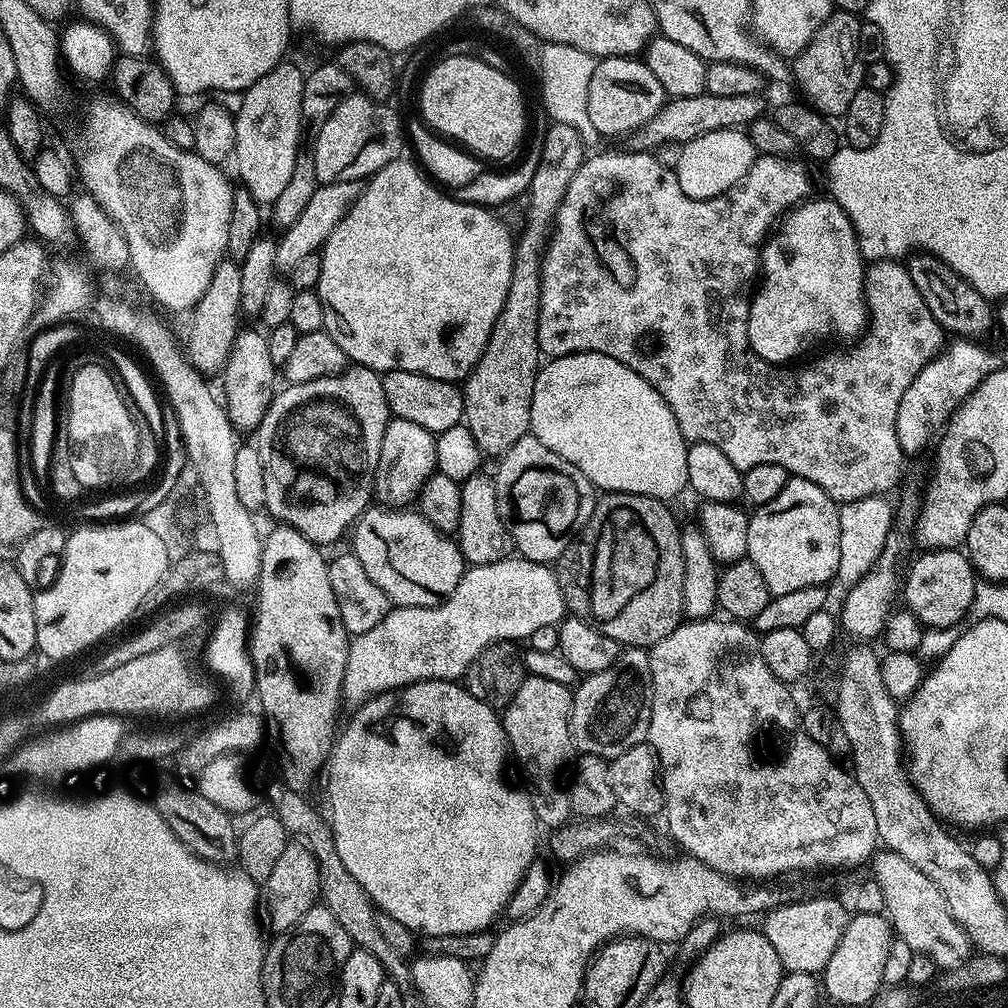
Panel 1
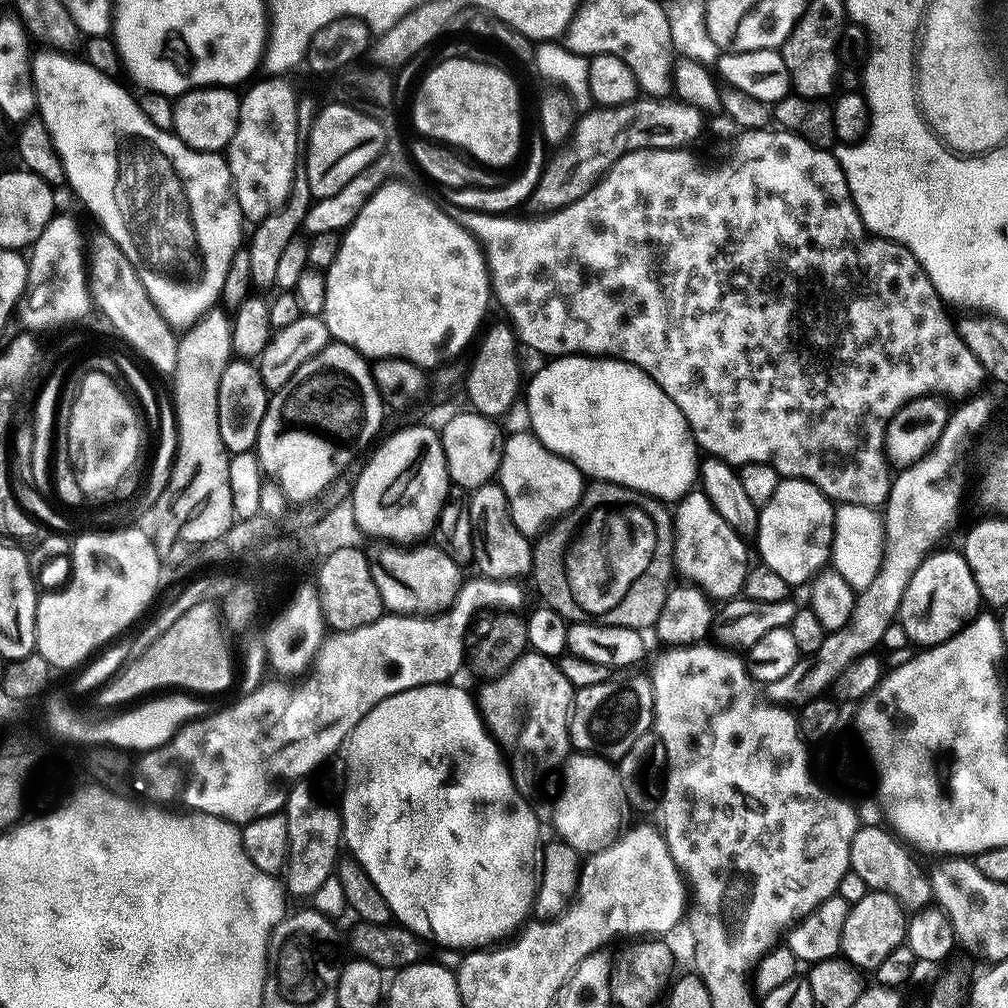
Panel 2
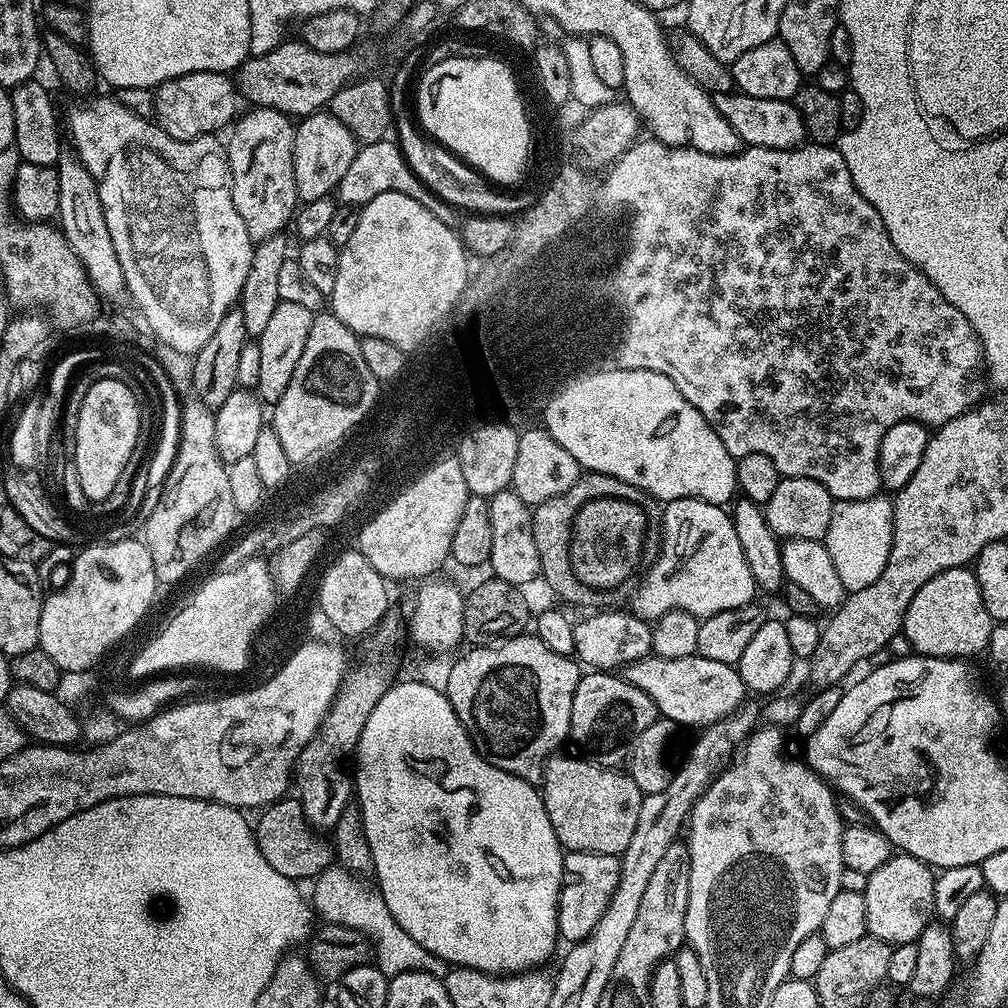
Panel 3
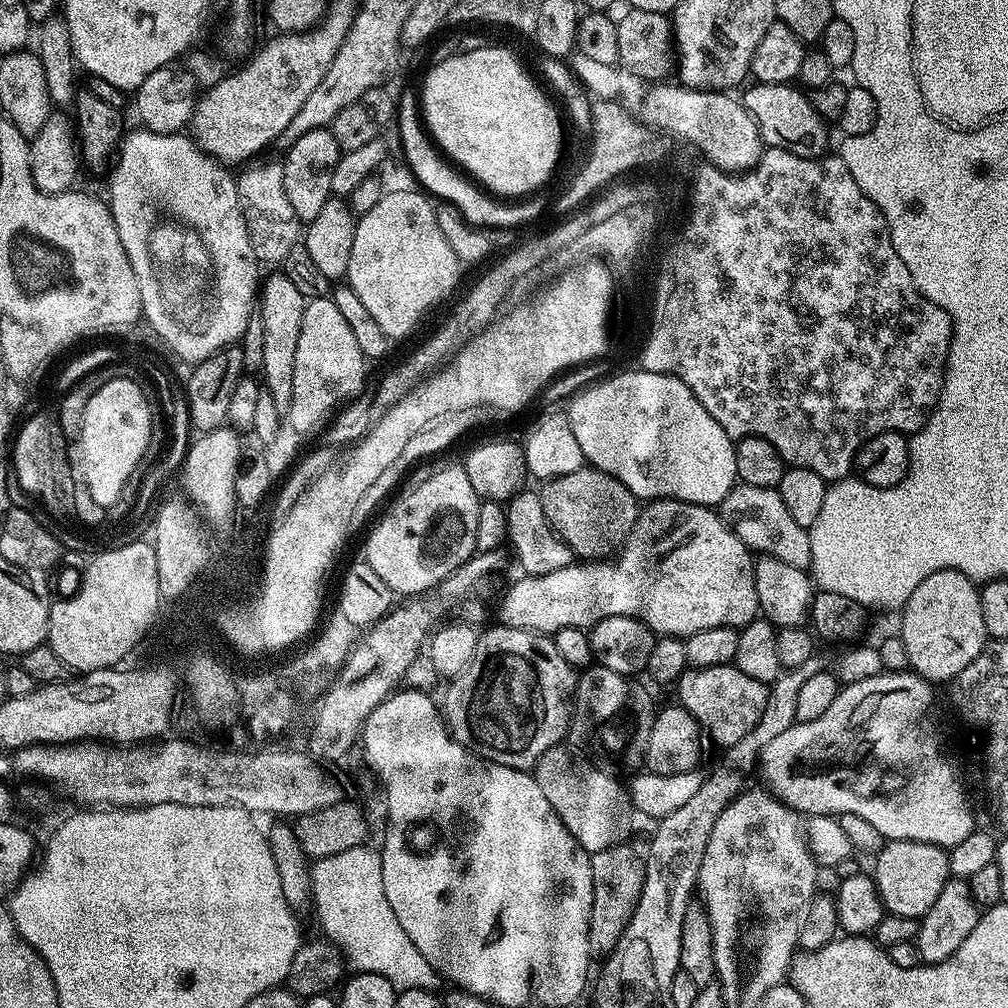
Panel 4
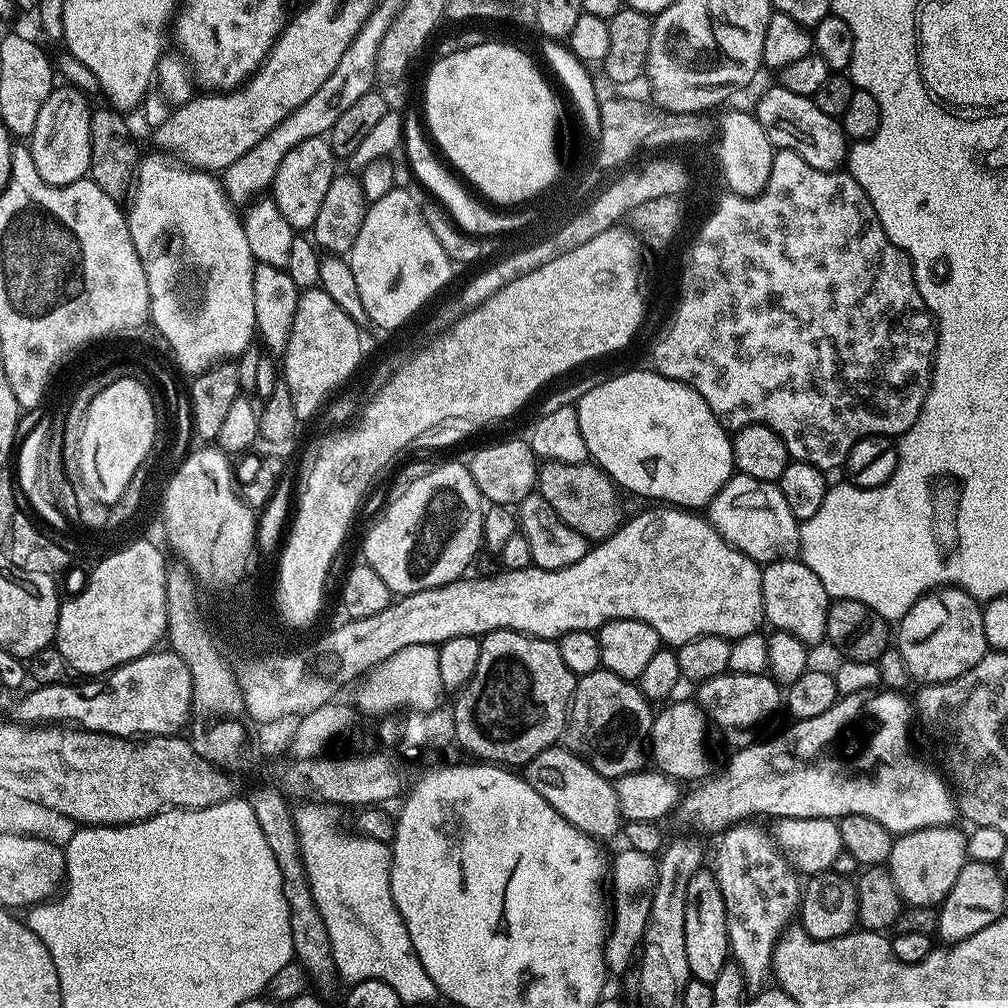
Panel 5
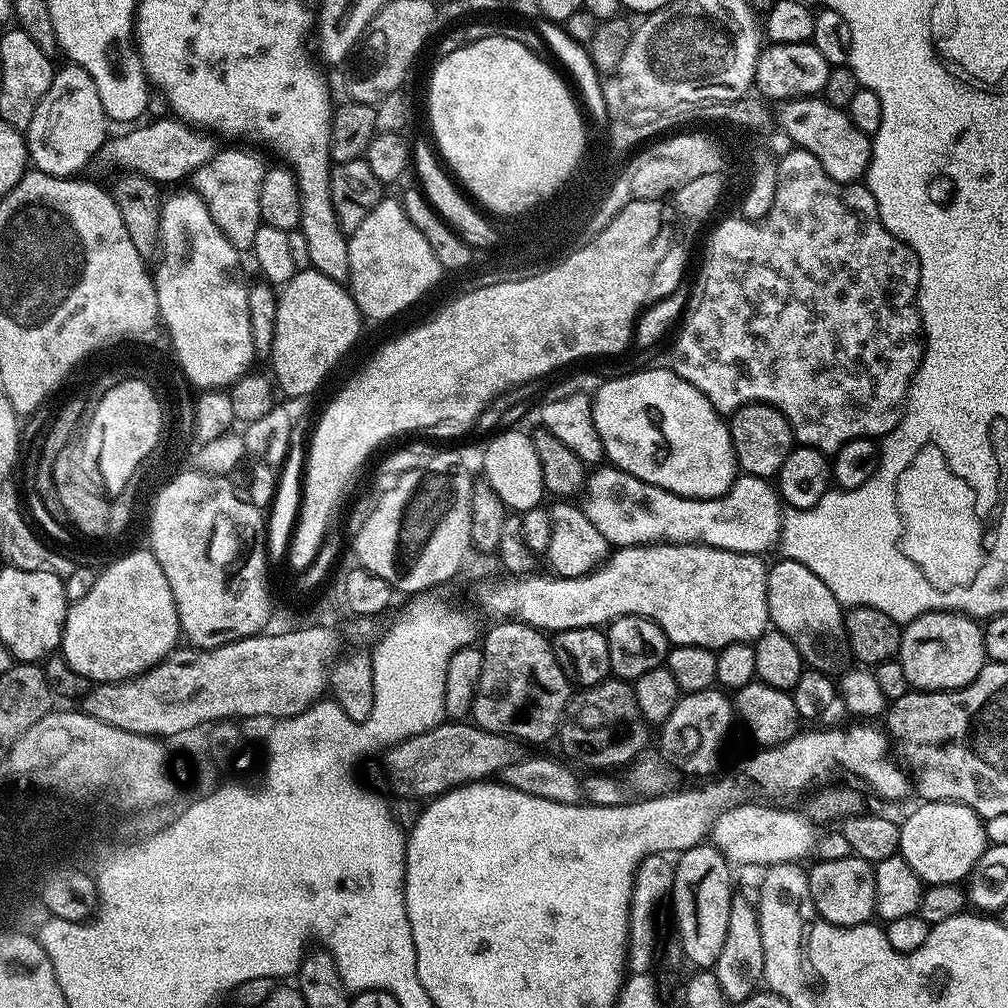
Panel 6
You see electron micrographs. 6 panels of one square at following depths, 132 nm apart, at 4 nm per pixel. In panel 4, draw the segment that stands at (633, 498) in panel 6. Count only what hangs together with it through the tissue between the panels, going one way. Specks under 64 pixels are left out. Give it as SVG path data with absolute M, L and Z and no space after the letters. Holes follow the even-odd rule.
M737 483L723 502L722 515L728 527L748 549L763 550L767 555L778 558L790 566L811 569L809 529L794 522L794 517L791 516L790 510L786 510L786 502L782 502L777 489Z

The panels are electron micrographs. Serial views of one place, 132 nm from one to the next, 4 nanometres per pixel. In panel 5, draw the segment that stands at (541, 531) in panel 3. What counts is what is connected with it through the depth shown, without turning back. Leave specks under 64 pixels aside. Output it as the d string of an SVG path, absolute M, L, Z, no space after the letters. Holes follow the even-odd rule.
M557 460L543 461L537 471L537 491L554 507L560 520L588 538L599 542L612 535L622 517L616 510L617 487L605 472L595 464L560 463Z

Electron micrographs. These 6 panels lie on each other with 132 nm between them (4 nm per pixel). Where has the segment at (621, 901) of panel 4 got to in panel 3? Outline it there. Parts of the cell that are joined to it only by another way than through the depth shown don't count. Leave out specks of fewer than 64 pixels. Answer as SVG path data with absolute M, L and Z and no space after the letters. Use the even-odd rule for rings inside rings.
M597 852L564 853L564 885L560 887L560 901L556 915L556 931L561 941L579 944L598 926L602 914L610 906L620 881L620 856Z

